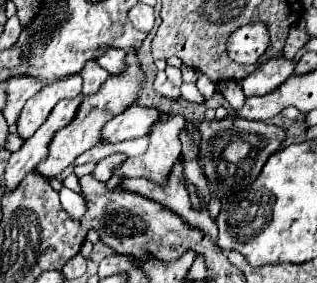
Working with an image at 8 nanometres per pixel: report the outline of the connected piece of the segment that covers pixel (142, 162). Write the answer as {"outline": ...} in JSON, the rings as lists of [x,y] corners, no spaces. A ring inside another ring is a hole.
{"outline":[[[162,114],[158,116],[158,122],[150,128],[150,146],[142,156],[128,158],[116,174],[124,174],[126,178],[132,176],[142,176],[154,182],[166,182],[166,176],[170,174],[174,162],[180,158],[182,142],[180,142],[180,132],[182,124],[186,120],[180,114],[170,114],[166,122],[162,122]]]}

